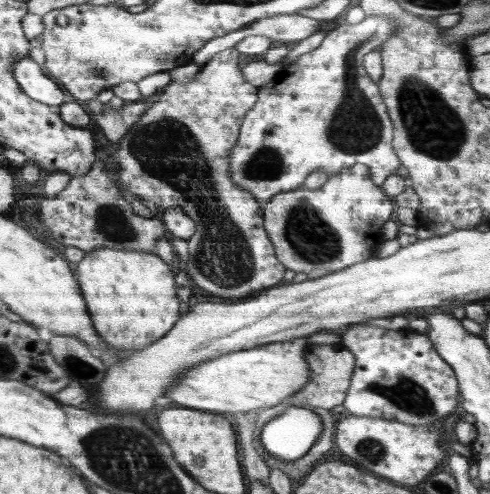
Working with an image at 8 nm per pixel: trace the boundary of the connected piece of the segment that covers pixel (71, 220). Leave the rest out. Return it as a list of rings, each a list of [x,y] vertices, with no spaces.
[[[103,158],[96,159],[92,168],[82,177],[72,177],[55,199],[42,198],[41,219],[50,227],[58,243],[78,247],[85,252],[108,246],[116,250],[140,250],[156,253],[155,243],[165,235],[165,225],[158,217],[144,218],[132,211],[113,181]]]

